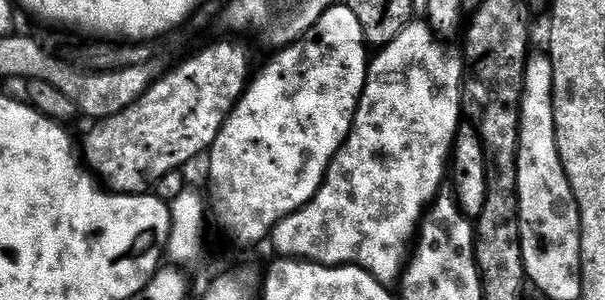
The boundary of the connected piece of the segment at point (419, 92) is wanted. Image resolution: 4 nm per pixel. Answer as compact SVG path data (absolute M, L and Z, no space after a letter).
M422 20L411 21L409 26L405 26L394 39L377 51L373 55L366 72L366 87L358 101L354 123L350 129L350 134L346 138L341 148L336 152L336 156L330 161L328 172L324 176L321 188L316 192L316 196L307 206L302 206L294 214L290 214L285 220L278 223L274 228L272 243L279 250L281 257L286 260L305 260L307 262L317 262L319 266L359 266L361 270L366 270L383 284L397 283L401 279L412 254L412 243L415 241L418 228L422 224L422 219L428 207L439 197L438 189L448 178L448 163L454 148L454 137L458 135L460 123L463 121L462 112L462 83L464 81L464 58L461 53L449 50L447 43L439 39L438 35L430 29L429 25Z

